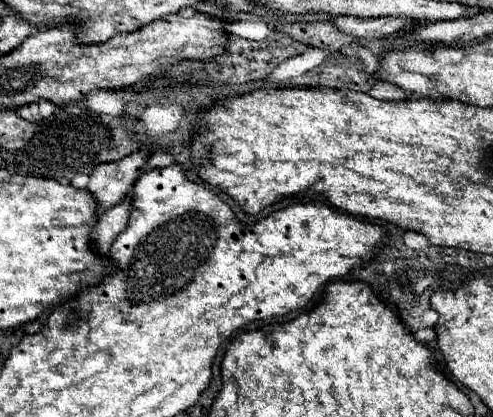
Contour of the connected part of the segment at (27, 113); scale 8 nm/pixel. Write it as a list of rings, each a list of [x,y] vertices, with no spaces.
[[[32,103],[32,105],[28,105],[28,107],[18,107],[16,111],[18,111],[18,115],[20,115],[22,119],[26,119],[26,121],[40,121],[40,119],[42,119],[40,113],[38,113],[38,105],[36,105],[36,103]]]

